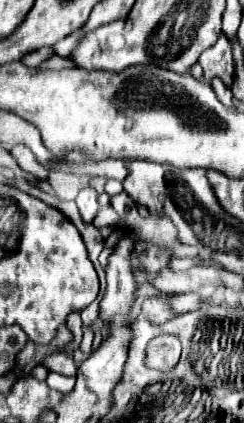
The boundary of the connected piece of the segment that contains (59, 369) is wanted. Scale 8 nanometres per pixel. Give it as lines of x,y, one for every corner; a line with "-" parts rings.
54,353
54,355
48,355
42,359
42,363
48,371
56,371
60,375
76,375
76,365
74,365
74,359
72,355
66,355
66,353

